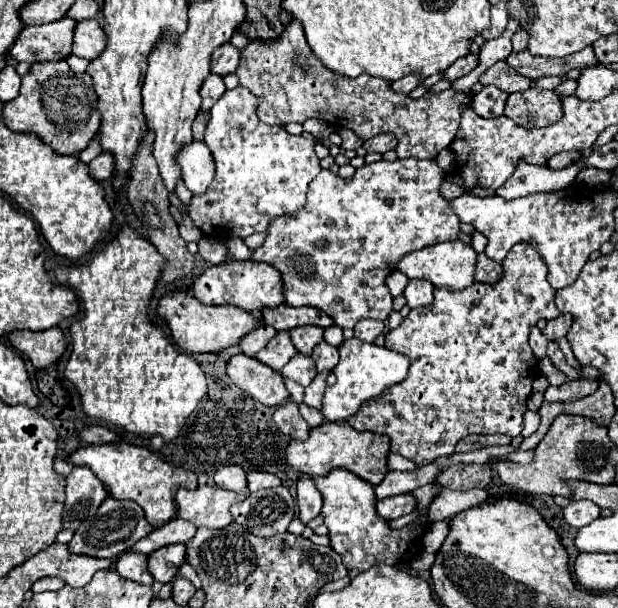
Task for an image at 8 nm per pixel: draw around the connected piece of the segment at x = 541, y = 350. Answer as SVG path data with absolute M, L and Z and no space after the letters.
M535 326L535 328L531 328L531 332L529 332L529 344L531 344L531 348L533 348L533 354L535 354L537 358L543 358L549 342L547 342L547 338L541 334L541 330Z

